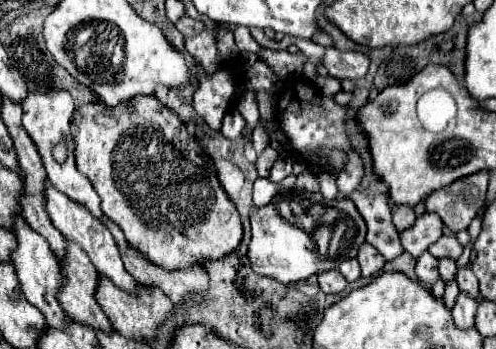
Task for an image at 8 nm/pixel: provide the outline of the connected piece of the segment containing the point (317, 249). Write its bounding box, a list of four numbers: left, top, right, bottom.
[246,197,366,285]

